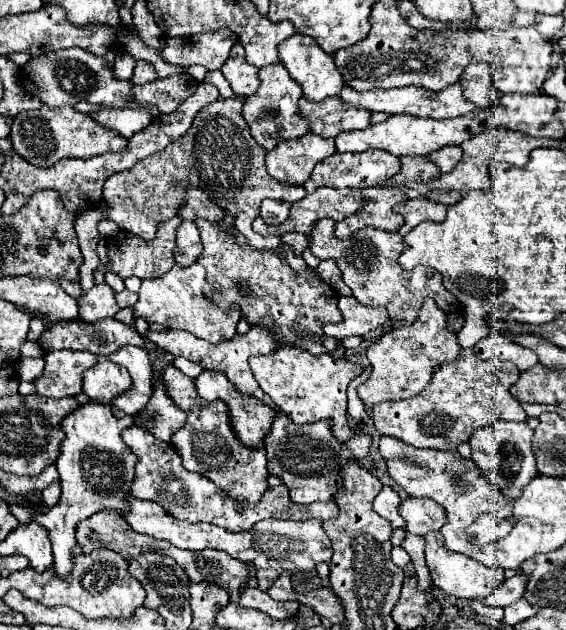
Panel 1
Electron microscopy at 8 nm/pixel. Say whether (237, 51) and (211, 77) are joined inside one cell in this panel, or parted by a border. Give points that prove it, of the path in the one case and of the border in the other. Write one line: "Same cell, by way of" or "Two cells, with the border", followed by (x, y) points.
Two cells, with the border (221, 70), (221, 73), (223, 73), (225, 79), (229, 81), (231, 89), (233, 89), (235, 95), (239, 95), (239, 97)

